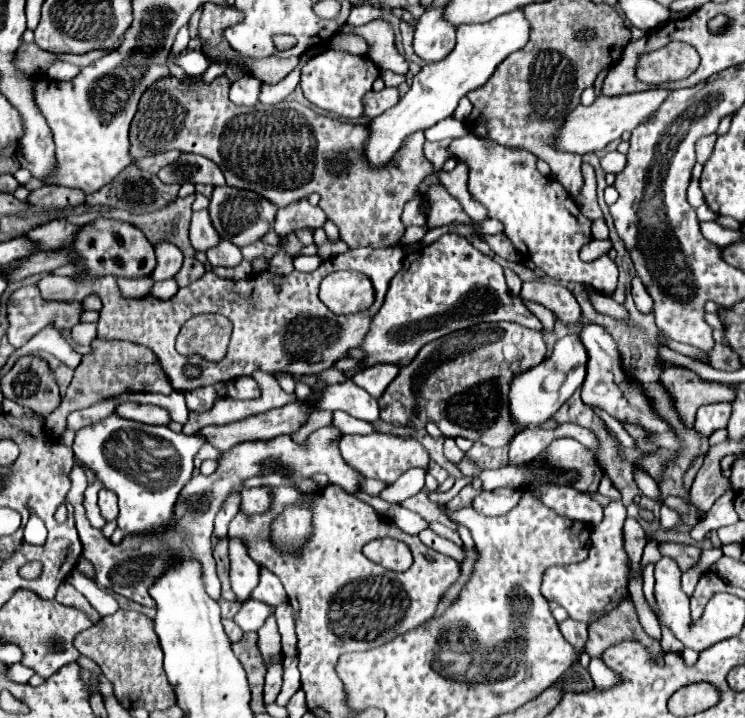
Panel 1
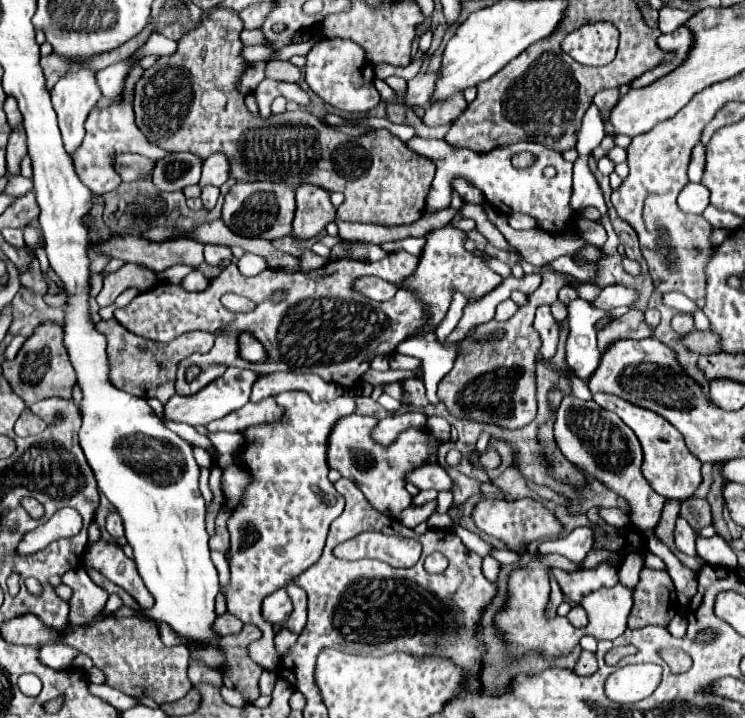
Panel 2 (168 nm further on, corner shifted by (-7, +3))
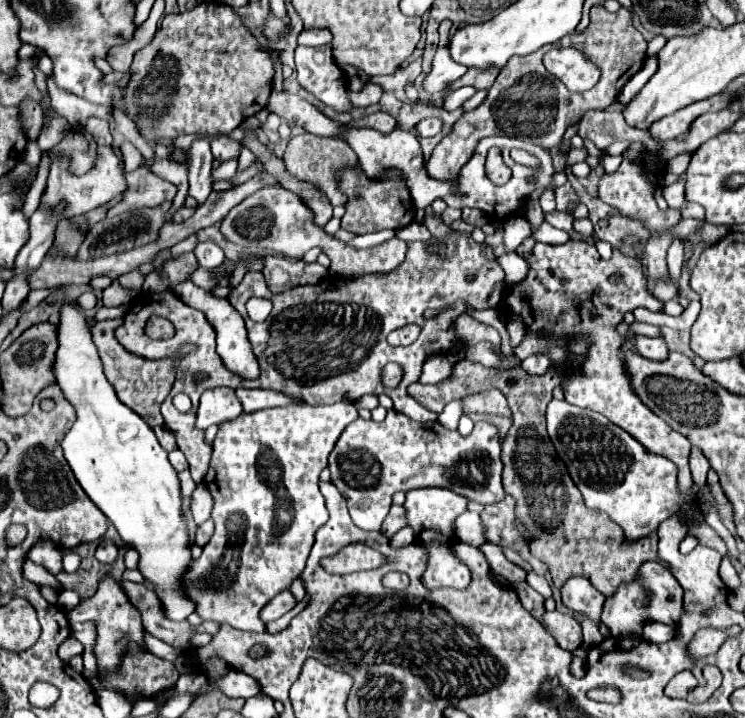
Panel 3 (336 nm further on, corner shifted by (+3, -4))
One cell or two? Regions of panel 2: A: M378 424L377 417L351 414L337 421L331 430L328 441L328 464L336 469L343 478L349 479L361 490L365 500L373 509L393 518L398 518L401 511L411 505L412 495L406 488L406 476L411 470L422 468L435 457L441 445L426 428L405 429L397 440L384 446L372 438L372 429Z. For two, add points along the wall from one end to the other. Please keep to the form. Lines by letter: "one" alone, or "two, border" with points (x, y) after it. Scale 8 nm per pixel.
A: one

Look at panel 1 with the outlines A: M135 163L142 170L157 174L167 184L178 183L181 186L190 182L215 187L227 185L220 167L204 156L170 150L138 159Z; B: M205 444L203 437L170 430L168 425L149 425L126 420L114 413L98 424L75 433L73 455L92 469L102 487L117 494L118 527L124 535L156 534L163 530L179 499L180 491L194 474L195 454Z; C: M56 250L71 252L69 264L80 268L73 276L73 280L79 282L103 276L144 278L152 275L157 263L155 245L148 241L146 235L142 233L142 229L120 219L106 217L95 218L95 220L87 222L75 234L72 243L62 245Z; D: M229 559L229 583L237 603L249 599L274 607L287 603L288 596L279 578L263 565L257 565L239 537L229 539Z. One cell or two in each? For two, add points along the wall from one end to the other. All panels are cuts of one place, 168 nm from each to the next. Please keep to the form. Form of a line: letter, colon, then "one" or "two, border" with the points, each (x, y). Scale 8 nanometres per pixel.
A: two, border (183, 153), (175, 161), (165, 165), (156, 173)
B: one
C: one
D: two, border (259, 565), (258, 580), (250, 593), (250, 598)

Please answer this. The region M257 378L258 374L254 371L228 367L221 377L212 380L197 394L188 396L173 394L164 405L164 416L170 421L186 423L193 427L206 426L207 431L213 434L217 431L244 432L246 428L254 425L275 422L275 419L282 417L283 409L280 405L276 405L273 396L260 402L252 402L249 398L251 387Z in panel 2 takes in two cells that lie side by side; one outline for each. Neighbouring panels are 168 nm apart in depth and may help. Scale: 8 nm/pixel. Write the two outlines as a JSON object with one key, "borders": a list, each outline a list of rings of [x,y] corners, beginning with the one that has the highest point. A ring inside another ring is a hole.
{"borders":[[[[228,367],[227,370],[207,384],[197,394],[188,396],[179,396],[173,394],[168,403],[164,405],[164,416],[170,421],[186,423],[193,427],[198,425],[206,426],[211,421],[221,419],[228,413],[235,412],[240,407],[244,407],[250,401],[251,387],[257,381],[258,374],[248,369],[239,369],[238,367]]],[[[273,396],[260,402],[250,400],[244,407],[240,407],[235,412],[211,421],[206,425],[206,429],[213,434],[217,431],[244,432],[246,428],[254,425],[275,422],[275,419],[282,417],[282,414],[283,409],[280,408],[280,405],[276,405]]]]}

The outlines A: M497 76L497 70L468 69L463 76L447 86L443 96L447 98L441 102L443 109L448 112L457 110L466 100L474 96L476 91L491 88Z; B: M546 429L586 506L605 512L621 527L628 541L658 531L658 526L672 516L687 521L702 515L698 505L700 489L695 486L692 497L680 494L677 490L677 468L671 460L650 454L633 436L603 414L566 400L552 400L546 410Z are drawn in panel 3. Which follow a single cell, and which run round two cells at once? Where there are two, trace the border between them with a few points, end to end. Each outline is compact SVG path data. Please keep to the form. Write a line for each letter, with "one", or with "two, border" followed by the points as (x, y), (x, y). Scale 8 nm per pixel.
A: two, border (475, 91), (469, 85), (464, 85), (445, 93)
B: one

